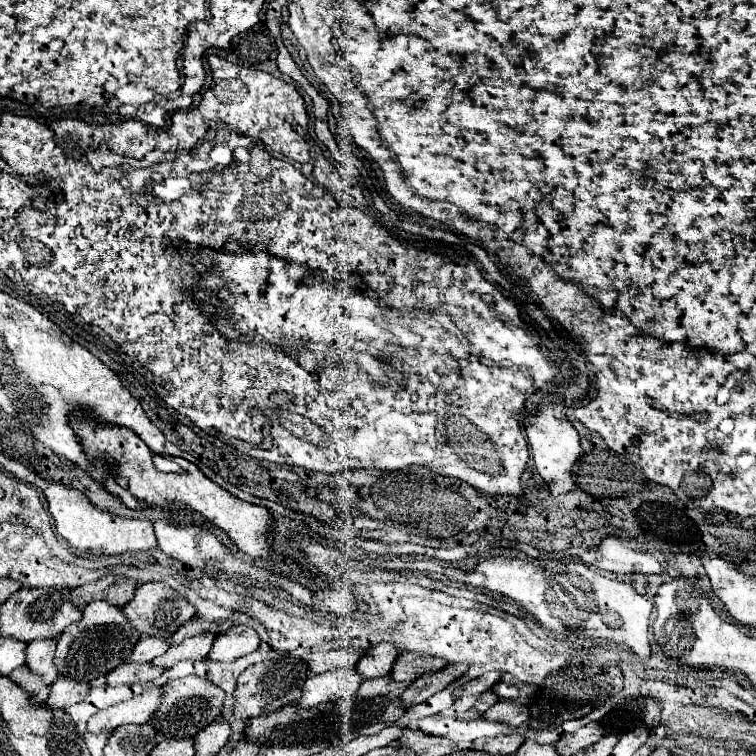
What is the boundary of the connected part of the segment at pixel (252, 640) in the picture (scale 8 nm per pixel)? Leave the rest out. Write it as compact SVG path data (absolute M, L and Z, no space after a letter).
M246 623L236 625L236 629L228 629L226 633L218 635L214 641L214 647L208 655L212 661L234 661L242 655L248 655L258 649L260 635Z

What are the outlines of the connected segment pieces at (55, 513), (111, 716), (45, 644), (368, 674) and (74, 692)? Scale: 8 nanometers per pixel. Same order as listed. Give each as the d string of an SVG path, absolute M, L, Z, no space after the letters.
M38 477L38 481L34 481L34 485L40 487L44 491L44 495L48 495L48 497L52 495L50 513L56 521L56 531L74 549L80 549L82 553L92 551L94 555L120 555L120 553L126 553L126 551L132 553L132 551L156 547L152 521L148 521L148 519L124 519L124 517L118 517L110 511L98 509L78 489L66 487L58 481L46 481L44 477Z
M154 685L146 689L144 693L116 703L112 707L106 707L98 711L90 721L88 721L88 731L90 733L102 733L104 731L114 731L120 725L130 725L130 723L146 723L152 719L156 713L158 705L162 703L162 693L164 689L160 685Z
M56 639L30 641L26 649L26 665L34 673L42 675L46 685L52 685L60 675L54 665L54 651L56 651Z
M382 641L382 643L378 643L366 651L366 655L358 663L358 671L364 679L388 675L398 655L400 655L400 649L394 643Z
M60 677L52 687L50 687L50 697L46 701L46 707L50 709L66 709L68 705L74 705L82 699L86 699L90 691L88 681L72 681L68 677Z

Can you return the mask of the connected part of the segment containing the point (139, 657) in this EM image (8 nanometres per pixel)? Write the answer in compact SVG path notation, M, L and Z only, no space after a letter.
M142 637L130 657L130 661L140 661L140 663L150 663L154 657L166 653L166 649L170 647L168 639L160 639L160 637Z

